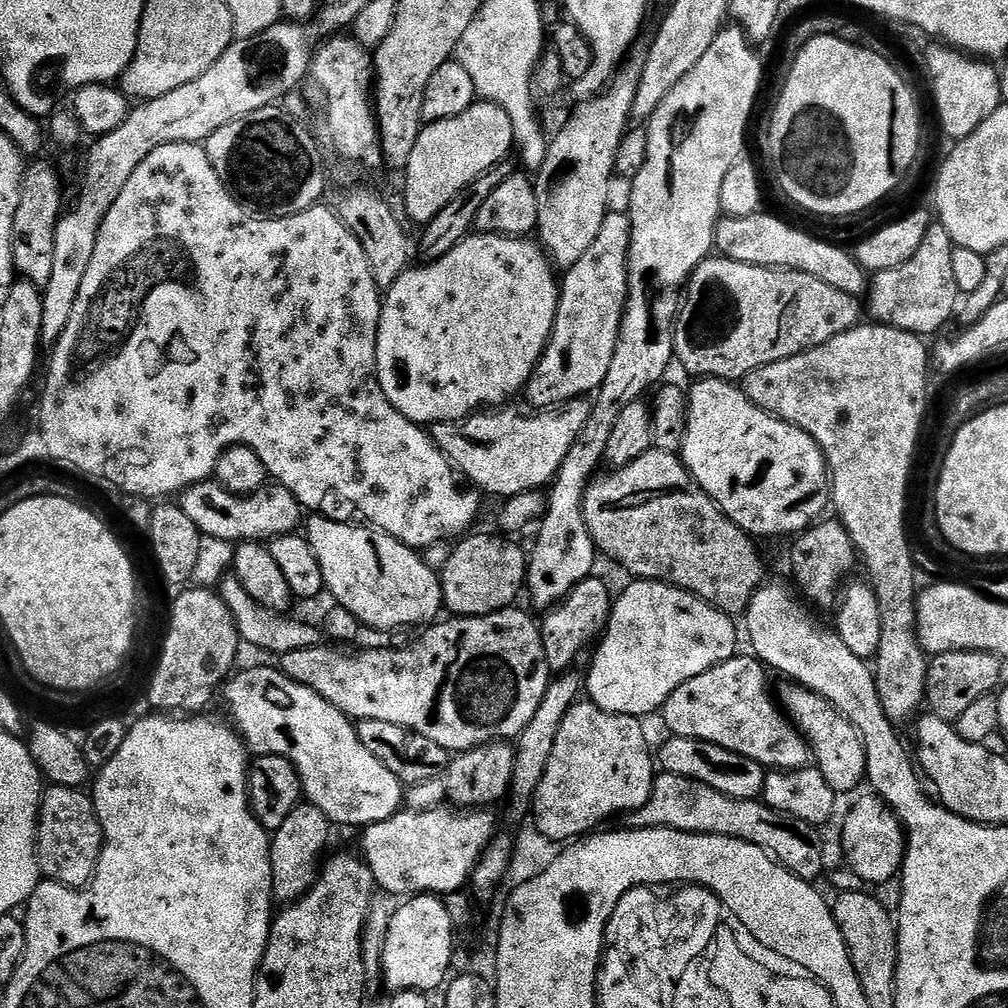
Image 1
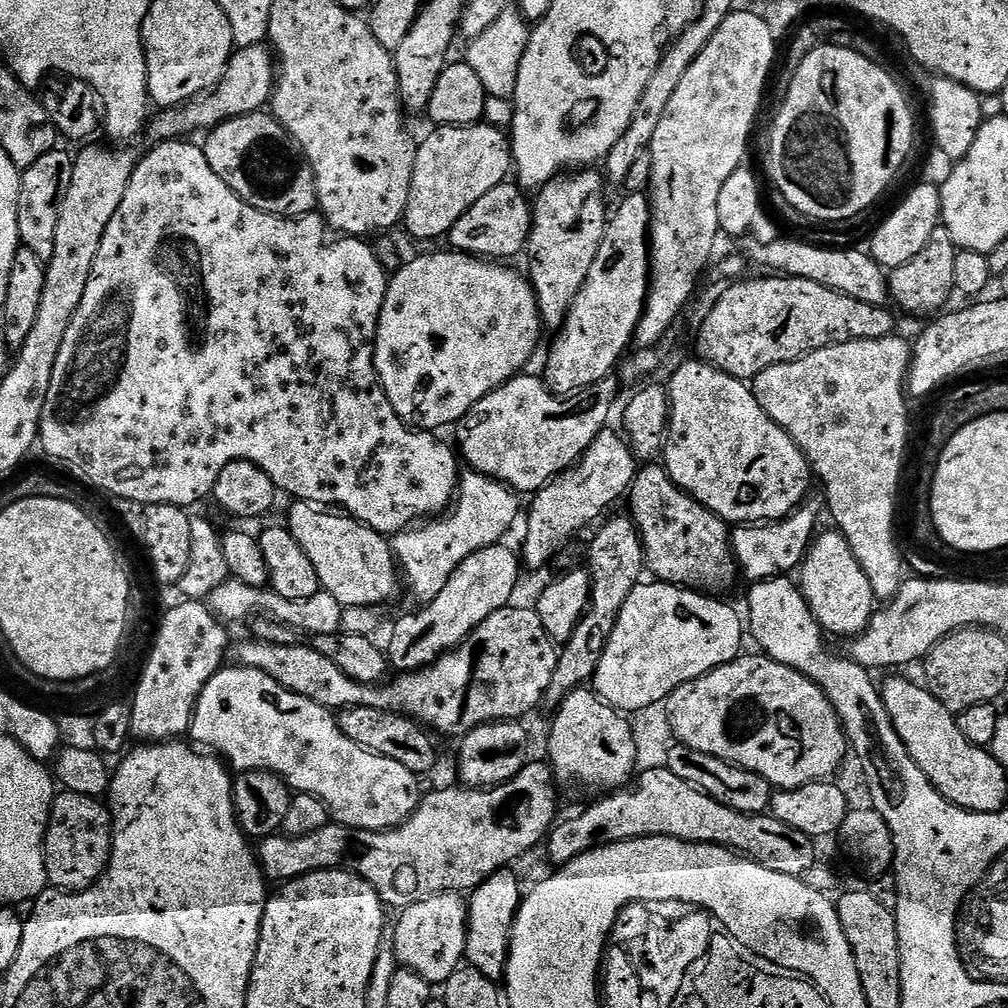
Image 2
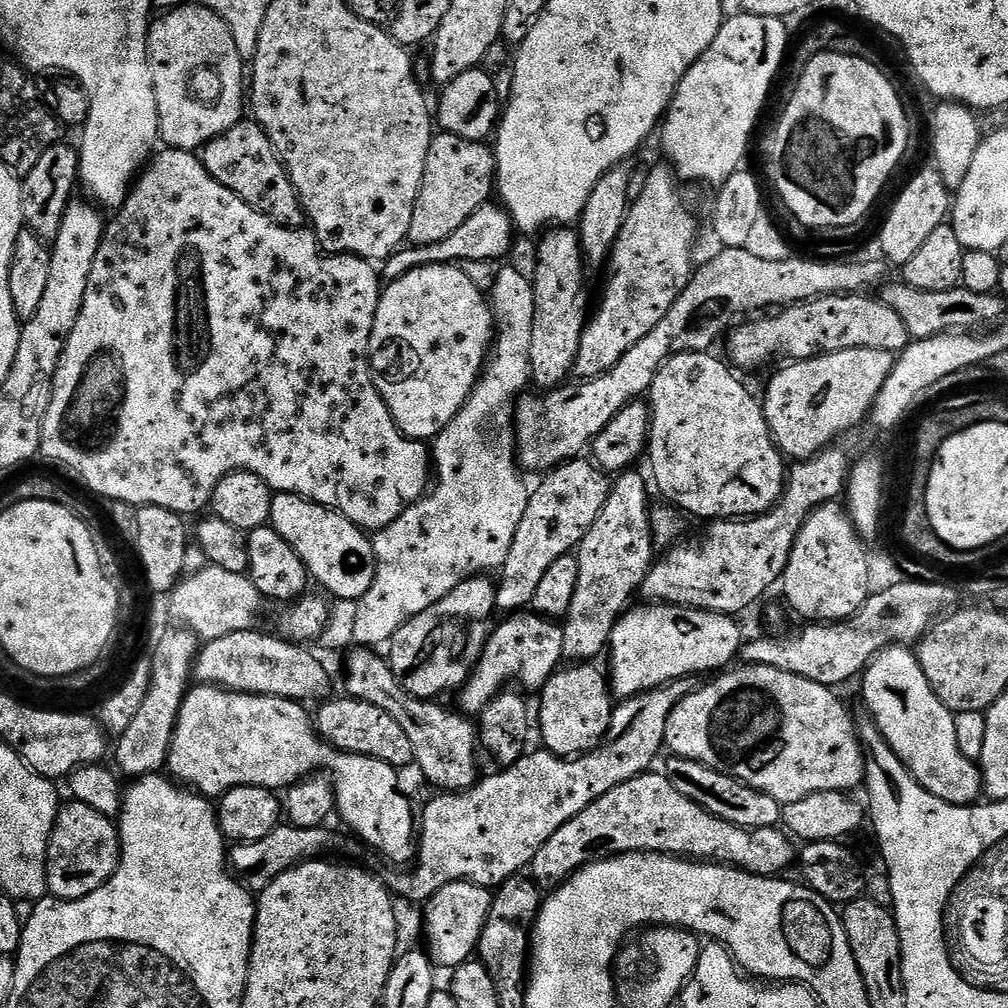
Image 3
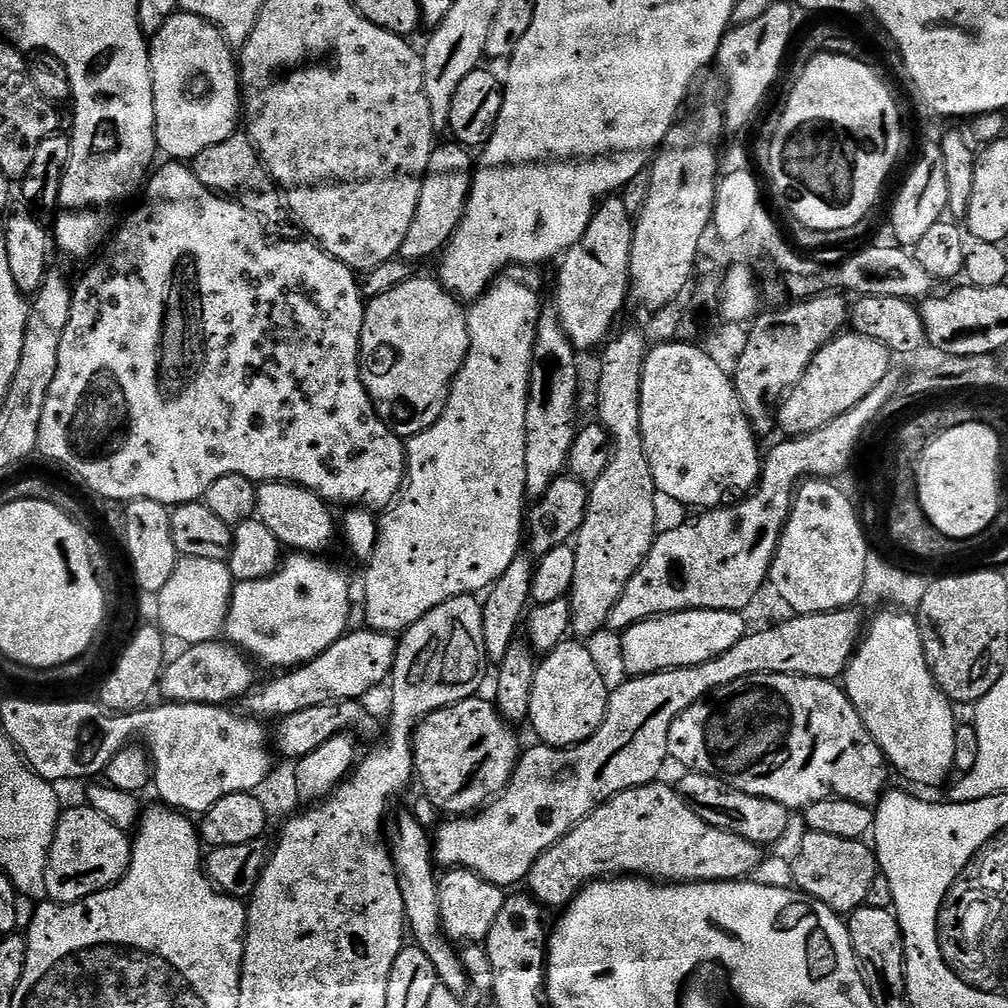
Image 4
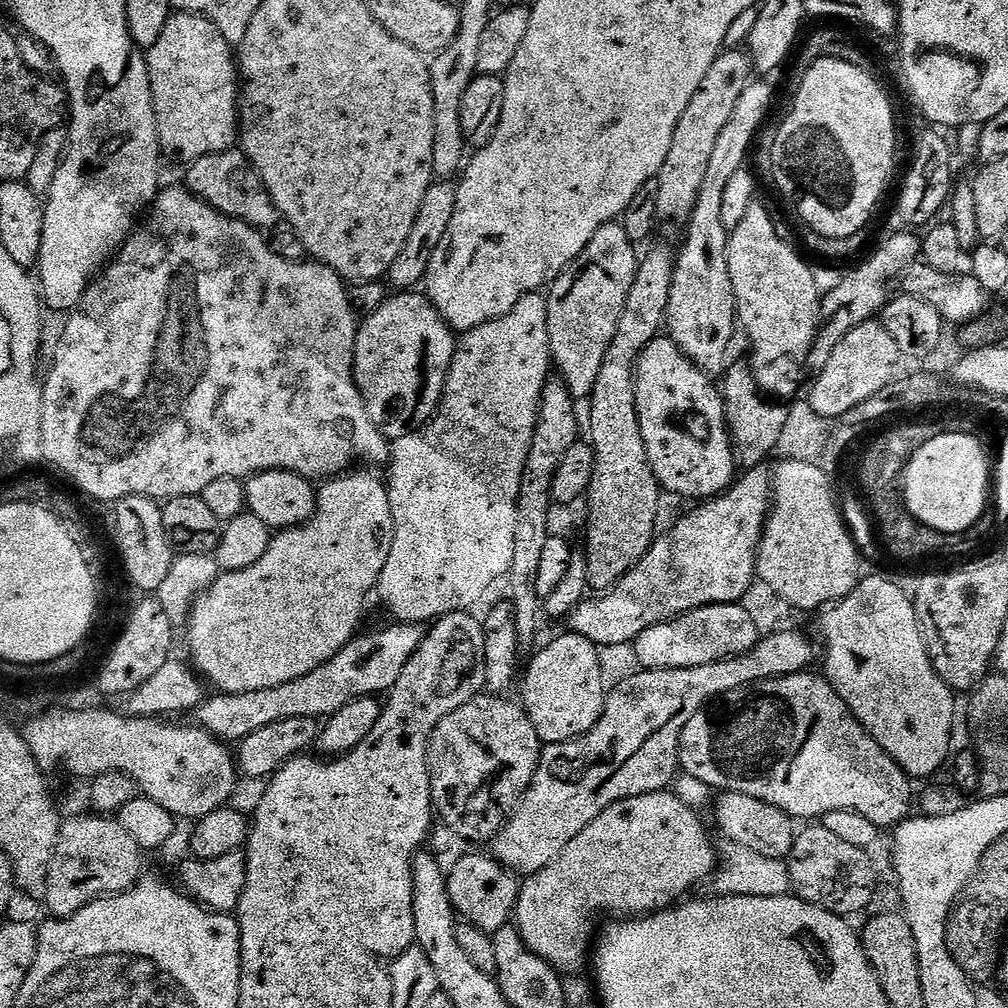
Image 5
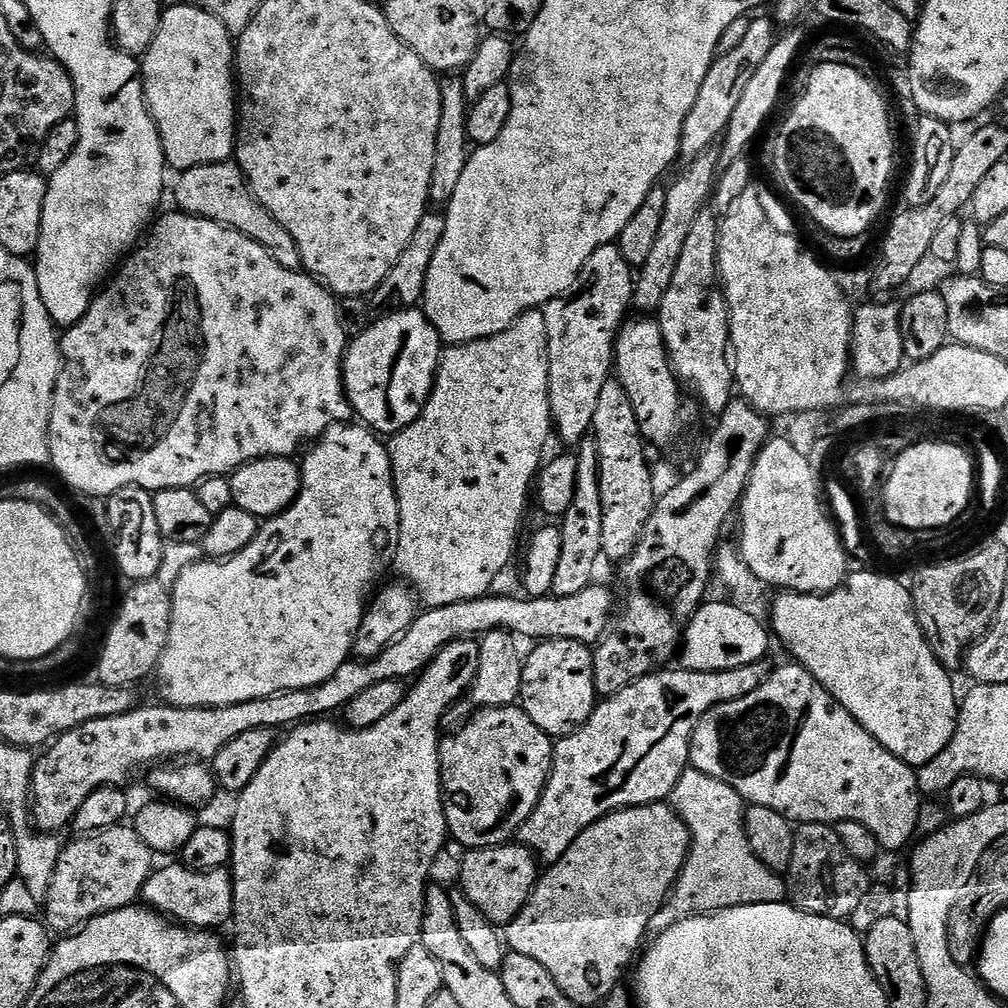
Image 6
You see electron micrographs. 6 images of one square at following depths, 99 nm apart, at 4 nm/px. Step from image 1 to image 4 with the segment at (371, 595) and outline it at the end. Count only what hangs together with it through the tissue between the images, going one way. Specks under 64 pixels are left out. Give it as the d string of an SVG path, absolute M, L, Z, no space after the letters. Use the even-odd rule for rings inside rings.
M269 480L261 483L256 490L256 511L258 519L266 526L270 526L273 532L280 540L285 549L295 550L300 554L320 554L323 548L331 542L335 536L338 536L338 528L332 525L333 509L324 501L321 496L314 494L308 488L300 488L297 484L287 484L281 480Z

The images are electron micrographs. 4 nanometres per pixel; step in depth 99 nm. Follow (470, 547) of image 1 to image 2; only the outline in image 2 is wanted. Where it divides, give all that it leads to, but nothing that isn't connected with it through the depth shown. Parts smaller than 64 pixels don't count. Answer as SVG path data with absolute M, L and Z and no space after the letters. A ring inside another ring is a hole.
M504 542L491 544L470 554L470 558L450 574L450 582L442 586L442 594L427 601L421 612L412 612L393 626L392 637L386 643L386 655L389 665L397 673L417 672L430 666L445 652L457 648L479 624L490 618L490 614L513 603L512 595L522 573L522 560L506 545Z

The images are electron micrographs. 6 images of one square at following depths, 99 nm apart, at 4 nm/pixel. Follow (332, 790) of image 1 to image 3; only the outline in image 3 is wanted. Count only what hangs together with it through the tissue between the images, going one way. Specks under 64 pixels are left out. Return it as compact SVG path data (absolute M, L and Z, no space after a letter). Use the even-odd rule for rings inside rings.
M211 684L193 687L180 707L172 745L168 751L167 771L181 785L209 798L225 796L238 786L284 790L313 774L325 772L330 777L333 792L336 793L336 812L353 828L351 831L365 845L368 843L370 847L377 848L386 859L400 864L396 866L411 865L418 853L418 816L417 813L416 816L412 813L412 804L408 801L407 794L400 789L401 773L378 758L339 752L337 748L331 748L316 733L313 713L304 708L307 707L301 701L277 696L227 692L225 688L213 688Z

